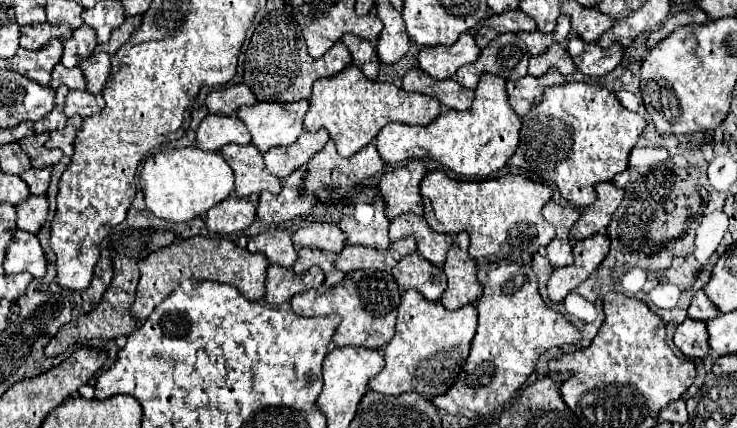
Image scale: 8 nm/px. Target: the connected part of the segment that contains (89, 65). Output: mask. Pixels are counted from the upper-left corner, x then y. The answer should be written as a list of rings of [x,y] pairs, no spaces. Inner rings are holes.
[[[92,52],[92,56],[80,62],[80,70],[84,72],[84,78],[88,84],[86,90],[92,94],[100,94],[110,76],[110,54]]]

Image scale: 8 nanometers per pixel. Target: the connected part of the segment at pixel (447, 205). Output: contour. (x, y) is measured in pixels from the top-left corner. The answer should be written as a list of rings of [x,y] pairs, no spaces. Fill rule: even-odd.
[[[436,170],[436,172],[428,172],[422,182],[420,182],[420,192],[422,192],[422,200],[424,200],[424,218],[430,224],[430,228],[434,228],[436,232],[442,234],[458,234],[458,232],[468,232],[470,234],[470,254],[472,258],[510,258],[516,260],[522,254],[534,254],[538,252],[540,246],[546,246],[552,238],[554,238],[554,228],[552,224],[548,224],[540,210],[542,206],[552,198],[552,190],[546,184],[538,184],[530,178],[524,176],[500,176],[500,178],[488,178],[488,180],[478,180],[478,182],[470,182],[470,180],[460,180],[460,178],[452,178],[450,174]]]

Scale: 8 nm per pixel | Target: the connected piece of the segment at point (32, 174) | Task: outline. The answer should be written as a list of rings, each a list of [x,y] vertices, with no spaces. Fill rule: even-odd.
[[[46,166],[46,168],[30,168],[20,178],[28,184],[28,188],[30,188],[32,194],[46,194],[48,184],[50,184],[50,174],[52,174],[52,166]]]

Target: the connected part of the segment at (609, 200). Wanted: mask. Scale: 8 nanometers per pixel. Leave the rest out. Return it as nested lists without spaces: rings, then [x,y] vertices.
[[[600,182],[596,184],[598,200],[582,210],[580,220],[572,226],[572,244],[584,240],[596,232],[606,232],[612,214],[624,200],[624,188],[618,188],[614,182]]]

